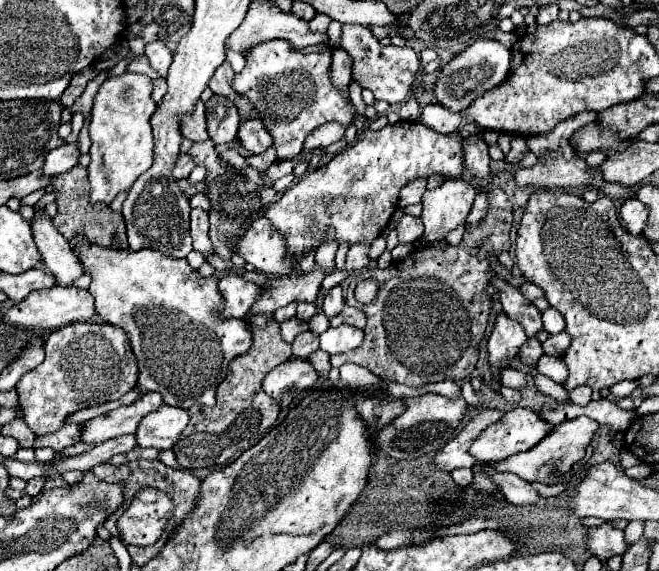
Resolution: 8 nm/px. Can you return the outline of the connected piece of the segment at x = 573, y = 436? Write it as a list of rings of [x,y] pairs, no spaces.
[[[577,417],[571,421],[565,421],[561,425],[557,425],[541,443],[537,443],[533,449],[525,451],[525,453],[515,453],[513,457],[507,457],[503,461],[495,461],[495,463],[487,463],[485,467],[493,469],[493,471],[511,471],[515,475],[519,475],[521,479],[529,481],[529,483],[545,483],[545,485],[555,485],[559,481],[559,477],[563,477],[565,473],[571,471],[571,467],[575,463],[579,463],[585,457],[585,449],[593,439],[593,433],[597,431],[597,423],[591,421],[589,417]]]

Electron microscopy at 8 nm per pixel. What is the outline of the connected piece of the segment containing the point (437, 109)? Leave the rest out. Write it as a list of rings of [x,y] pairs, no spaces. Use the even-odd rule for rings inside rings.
[[[425,105],[417,121],[425,123],[427,127],[431,127],[437,133],[447,135],[447,133],[453,133],[459,129],[461,113],[445,111],[445,107],[441,107],[441,105]]]

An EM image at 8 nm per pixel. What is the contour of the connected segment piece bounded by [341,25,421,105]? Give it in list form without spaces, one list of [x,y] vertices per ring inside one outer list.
[[[343,25],[341,47],[353,57],[353,81],[357,81],[361,87],[371,89],[375,99],[383,99],[383,101],[397,105],[409,97],[411,87],[421,69],[419,57],[409,45],[405,45],[405,47],[387,45],[385,47],[379,43],[379,39],[375,39],[371,35],[371,31],[367,27]]]

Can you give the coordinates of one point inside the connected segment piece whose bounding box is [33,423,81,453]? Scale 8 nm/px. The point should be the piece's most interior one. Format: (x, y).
(70, 434)

